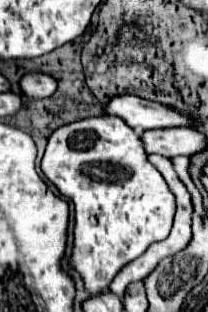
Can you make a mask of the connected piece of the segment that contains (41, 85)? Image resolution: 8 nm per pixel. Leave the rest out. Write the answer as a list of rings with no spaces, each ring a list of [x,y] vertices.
[[[27,73],[21,79],[21,89],[29,99],[45,99],[55,93],[57,79],[45,73]]]

